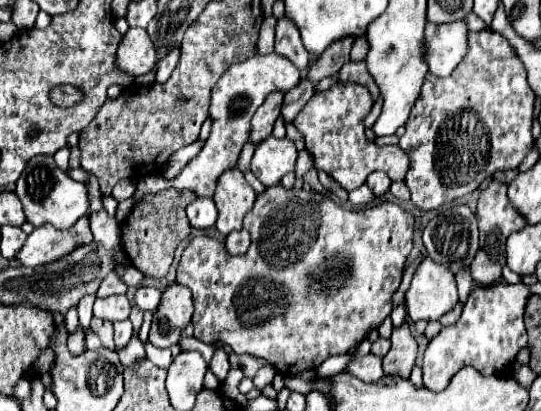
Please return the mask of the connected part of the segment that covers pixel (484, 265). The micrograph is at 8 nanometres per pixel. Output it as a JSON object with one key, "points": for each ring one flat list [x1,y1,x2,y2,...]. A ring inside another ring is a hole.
{"points":[[491,181,489,187,481,193,479,203,477,203,477,225,479,225,479,251,473,259,473,263,469,265,469,271,477,283,493,283,501,277,501,269,507,259,507,255,505,255,507,237,511,233,521,231,521,227,525,227,525,219,507,201,507,185,505,183]]}

